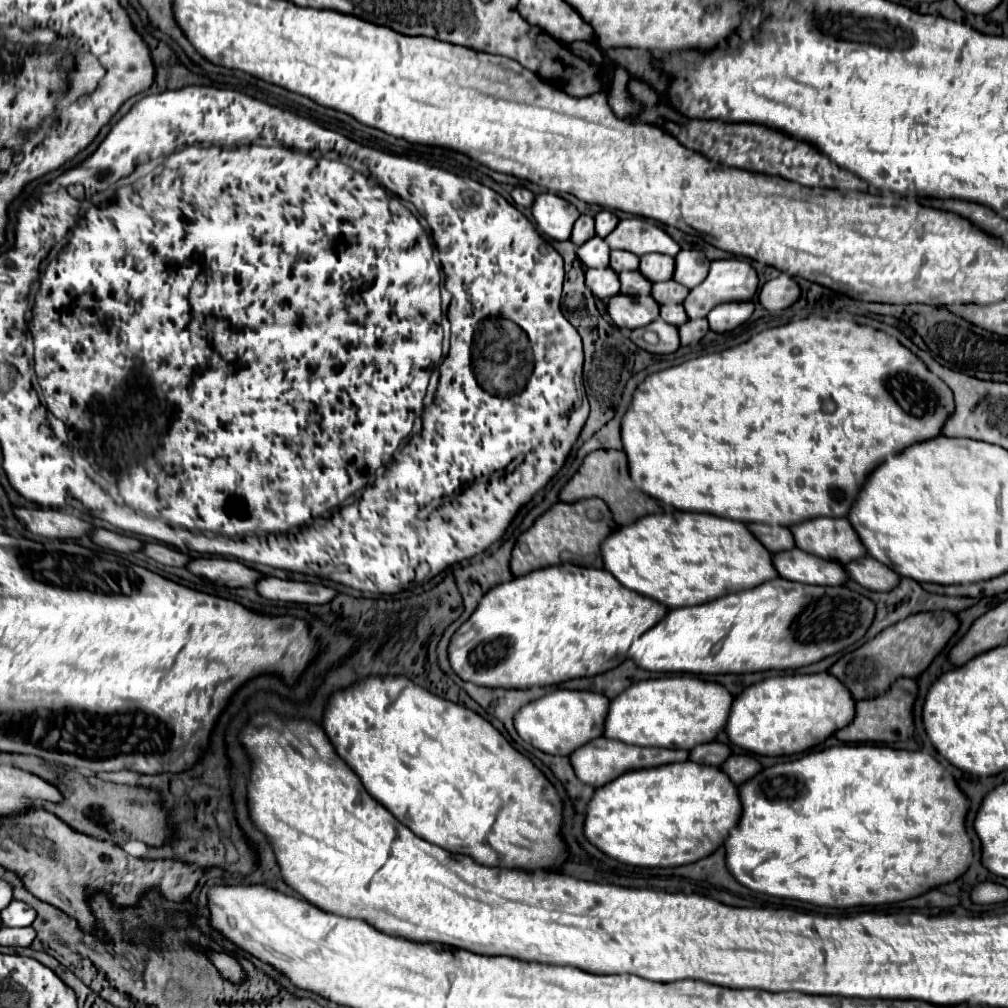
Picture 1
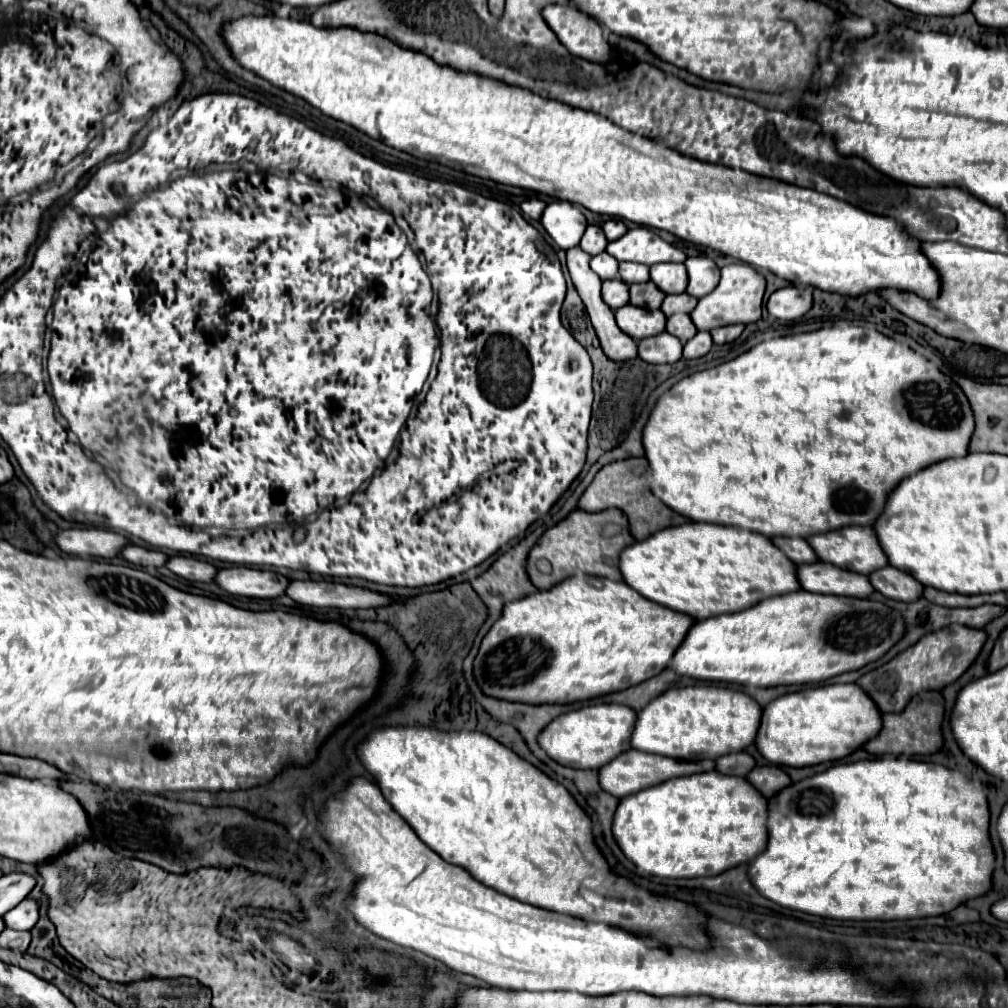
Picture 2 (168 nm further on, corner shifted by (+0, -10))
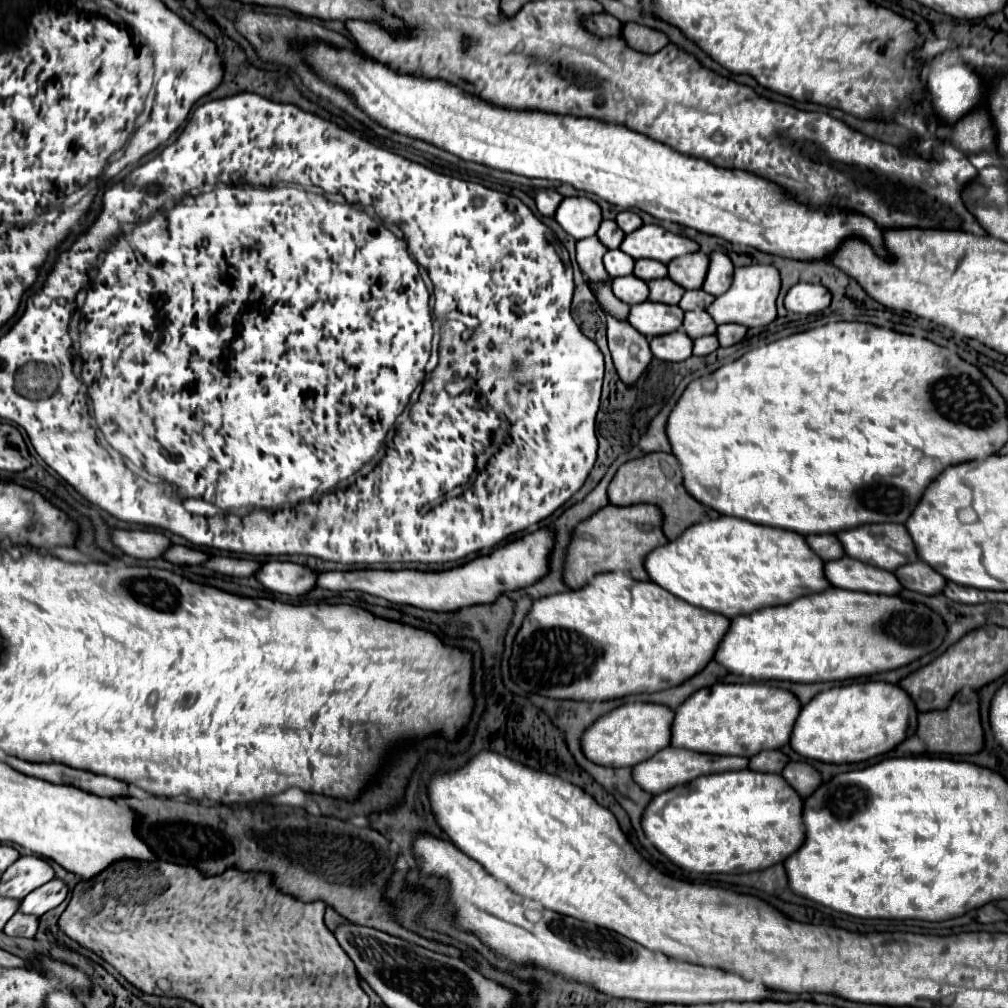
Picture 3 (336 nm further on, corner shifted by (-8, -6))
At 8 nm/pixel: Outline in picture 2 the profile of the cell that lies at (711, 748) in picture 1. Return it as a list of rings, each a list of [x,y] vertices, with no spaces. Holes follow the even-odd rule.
[[[746,752],[726,754],[716,760],[716,770],[730,776],[746,776],[756,766],[756,760]]]

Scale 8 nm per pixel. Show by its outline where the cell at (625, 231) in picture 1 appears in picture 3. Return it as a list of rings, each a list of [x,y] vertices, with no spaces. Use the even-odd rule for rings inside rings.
[[[644,224],[638,230],[626,234],[626,238],[620,244],[620,250],[632,256],[634,260],[652,258],[652,260],[668,264],[670,260],[678,256],[698,252],[698,244],[692,242],[690,238],[672,234],[664,230],[662,226]]]

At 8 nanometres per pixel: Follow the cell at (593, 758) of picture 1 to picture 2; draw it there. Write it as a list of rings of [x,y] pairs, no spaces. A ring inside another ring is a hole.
[[[630,750],[614,758],[610,764],[600,768],[600,784],[606,792],[610,792],[616,798],[624,798],[628,794],[636,794],[648,786],[656,786],[668,778],[678,778],[678,776],[688,776],[696,772],[710,772],[716,768],[714,760],[696,760],[696,762],[684,762],[684,760],[674,760],[674,758],[664,758],[656,754],[644,754],[638,750]]]

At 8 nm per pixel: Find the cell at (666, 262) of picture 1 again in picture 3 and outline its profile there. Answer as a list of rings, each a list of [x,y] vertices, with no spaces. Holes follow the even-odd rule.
[[[704,252],[680,256],[668,264],[668,278],[686,290],[702,288],[708,270],[708,256]]]

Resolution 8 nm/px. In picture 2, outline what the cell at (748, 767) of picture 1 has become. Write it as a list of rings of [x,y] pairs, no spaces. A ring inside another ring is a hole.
[[[758,766],[748,774],[748,780],[768,798],[768,794],[776,794],[776,790],[784,790],[788,786],[790,776],[778,766]]]

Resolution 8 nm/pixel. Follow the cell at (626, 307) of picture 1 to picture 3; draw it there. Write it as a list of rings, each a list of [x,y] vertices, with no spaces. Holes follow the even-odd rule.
[[[642,302],[630,306],[628,322],[640,330],[644,336],[660,336],[674,332],[676,328],[682,326],[684,312],[678,306],[668,306],[668,304],[654,304],[654,302]]]

